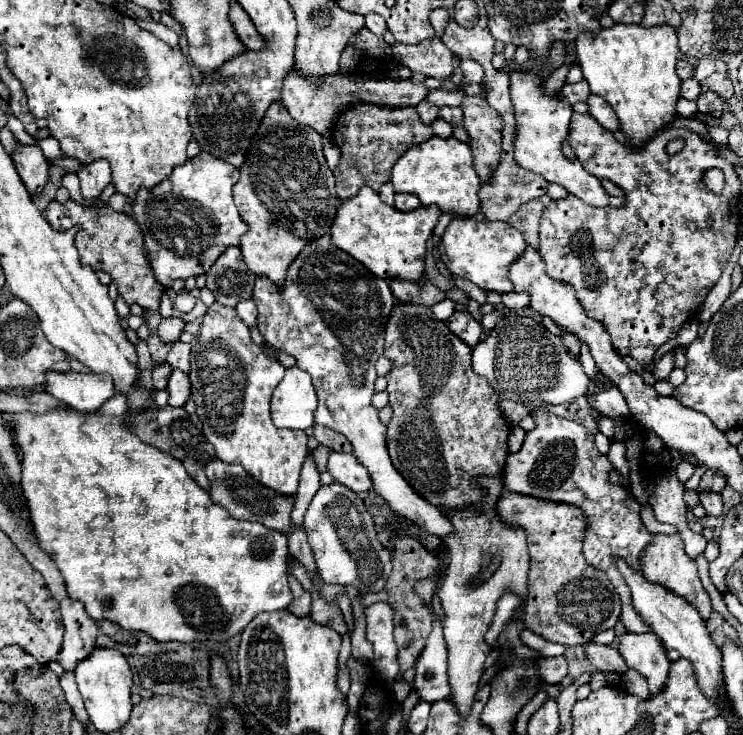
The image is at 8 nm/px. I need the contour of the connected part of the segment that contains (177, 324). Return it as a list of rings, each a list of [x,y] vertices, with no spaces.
[[[163,318],[157,326],[157,334],[159,338],[165,342],[165,344],[171,344],[171,342],[177,342],[179,340],[179,334],[183,332],[183,322],[179,318]]]

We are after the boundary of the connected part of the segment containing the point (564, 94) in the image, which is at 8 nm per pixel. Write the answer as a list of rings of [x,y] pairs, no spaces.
[[[581,80],[577,84],[565,84],[557,94],[559,94],[559,100],[567,100],[575,104],[575,102],[585,102],[591,92],[587,88],[587,80]]]

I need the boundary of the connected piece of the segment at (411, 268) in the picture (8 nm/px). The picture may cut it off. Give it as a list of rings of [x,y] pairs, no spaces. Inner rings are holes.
[[[367,186],[359,190],[355,198],[345,200],[331,226],[331,242],[343,248],[347,254],[355,256],[365,264],[377,278],[401,278],[407,282],[419,282],[425,272],[425,248],[427,240],[437,226],[441,216],[439,206],[421,206],[411,212],[399,212],[379,200],[379,194]]]

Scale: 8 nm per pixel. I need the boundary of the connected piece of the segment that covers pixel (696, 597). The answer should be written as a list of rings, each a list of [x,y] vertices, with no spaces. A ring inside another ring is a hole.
[[[673,534],[673,536],[653,536],[653,544],[647,546],[647,550],[643,552],[641,556],[641,570],[645,574],[647,580],[651,580],[653,584],[657,586],[663,586],[663,588],[669,588],[671,592],[675,592],[677,596],[683,596],[691,606],[697,608],[699,616],[703,620],[707,620],[713,612],[711,608],[711,600],[709,600],[709,594],[707,590],[703,588],[701,580],[699,580],[699,574],[697,574],[697,564],[695,560],[691,560],[685,550],[683,550],[683,540],[679,538],[679,534]]]

